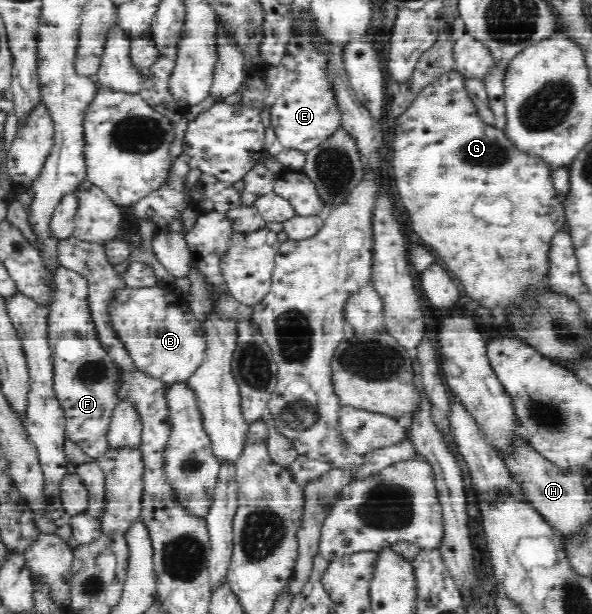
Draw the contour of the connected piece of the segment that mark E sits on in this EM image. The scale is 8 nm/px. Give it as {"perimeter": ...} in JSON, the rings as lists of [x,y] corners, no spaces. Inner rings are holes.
{"perimeter":[[[293,36],[285,60],[264,70],[264,76],[268,81],[265,104],[270,109],[271,127],[274,129],[277,139],[285,148],[294,148],[306,153],[317,147],[327,136],[330,136],[342,125],[342,113],[338,111],[326,69],[327,60],[325,56],[314,50],[314,47],[310,44],[310,39]]]}

